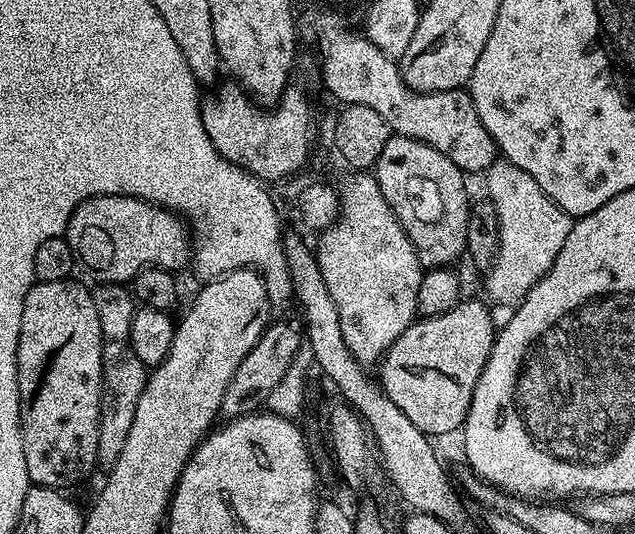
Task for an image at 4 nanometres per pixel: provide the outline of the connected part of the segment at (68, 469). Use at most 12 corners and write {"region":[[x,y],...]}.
{"region":[[35,282],[21,308],[28,483],[99,461],[103,333],[94,293]]}

